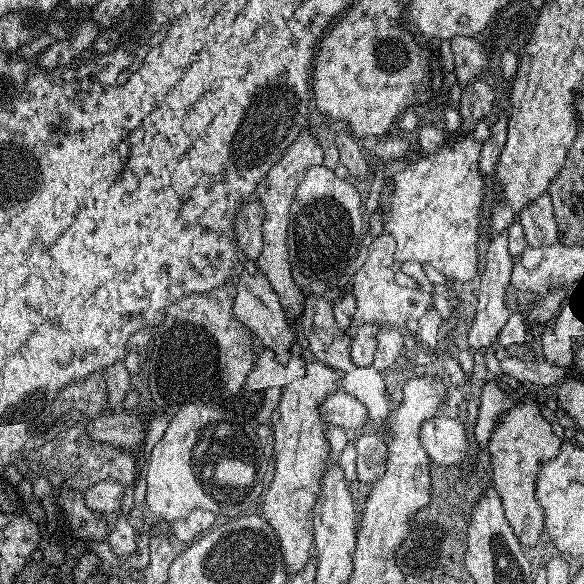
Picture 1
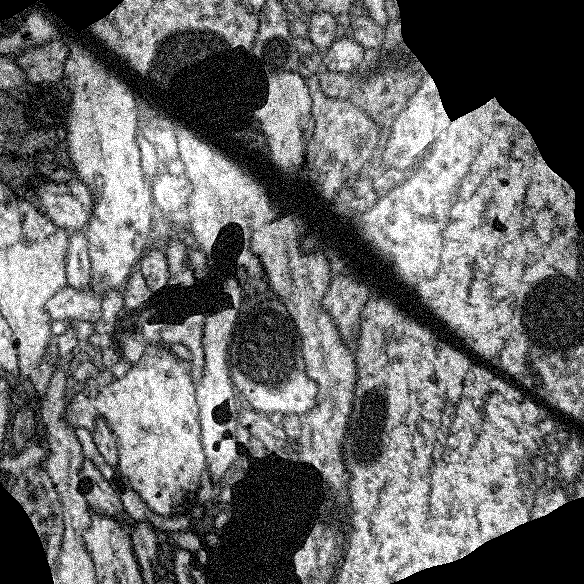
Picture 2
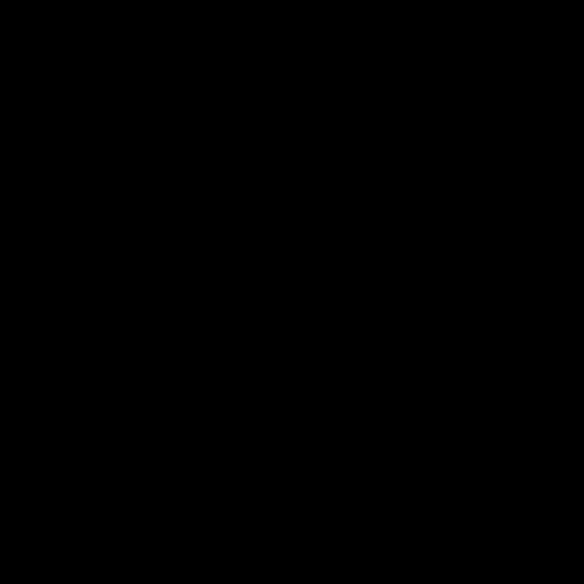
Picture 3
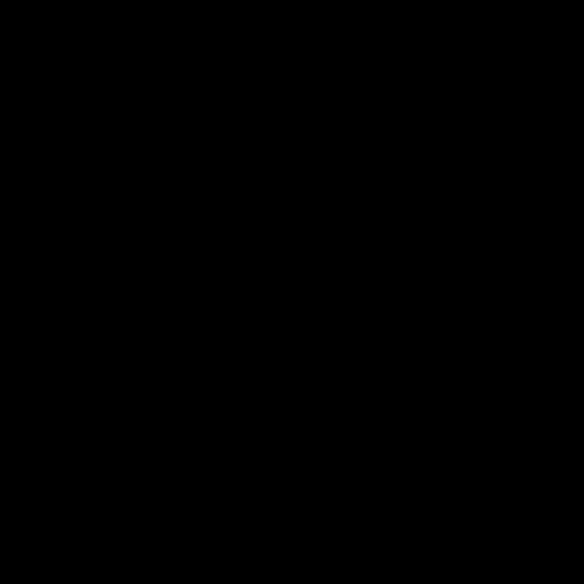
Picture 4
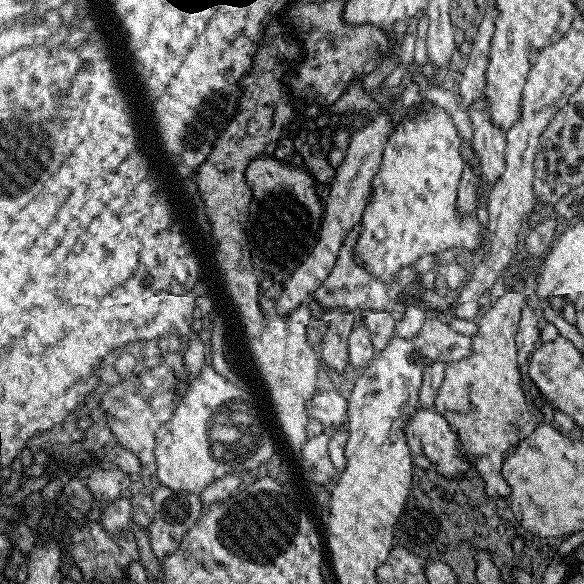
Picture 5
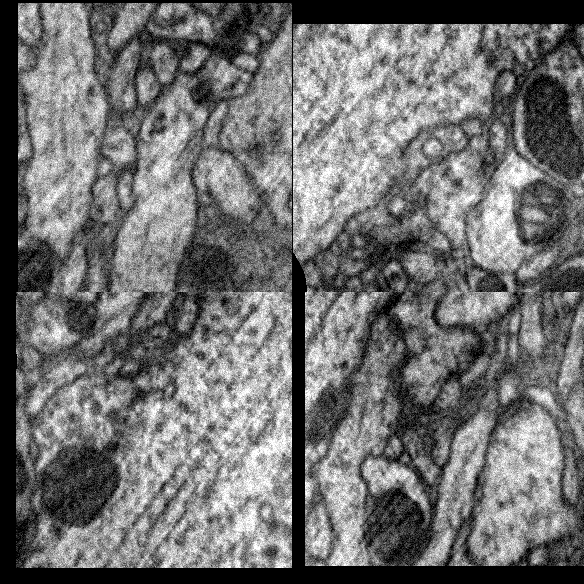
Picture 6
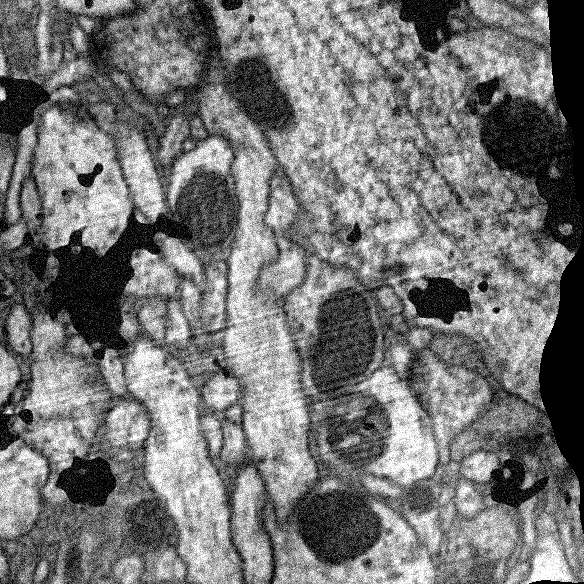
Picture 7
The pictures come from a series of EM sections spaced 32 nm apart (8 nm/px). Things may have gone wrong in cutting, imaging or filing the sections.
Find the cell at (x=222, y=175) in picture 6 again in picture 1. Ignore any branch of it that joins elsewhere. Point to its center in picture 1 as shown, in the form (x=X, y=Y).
(x=445, y=440)

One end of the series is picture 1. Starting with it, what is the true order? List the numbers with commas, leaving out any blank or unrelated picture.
1, 7, 2, 5, 6

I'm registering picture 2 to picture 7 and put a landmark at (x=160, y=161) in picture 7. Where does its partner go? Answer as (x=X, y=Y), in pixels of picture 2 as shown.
(x=242, y=418)

